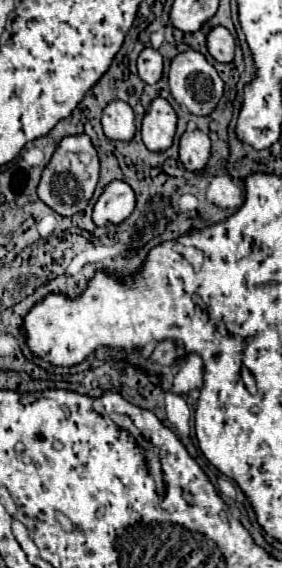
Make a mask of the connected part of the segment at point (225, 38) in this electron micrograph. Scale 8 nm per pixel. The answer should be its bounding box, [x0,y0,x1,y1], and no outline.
[206,27,236,63]

